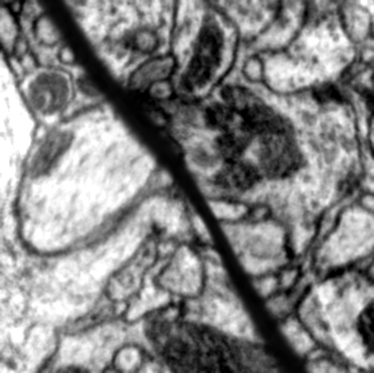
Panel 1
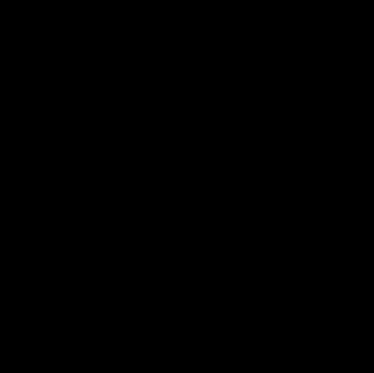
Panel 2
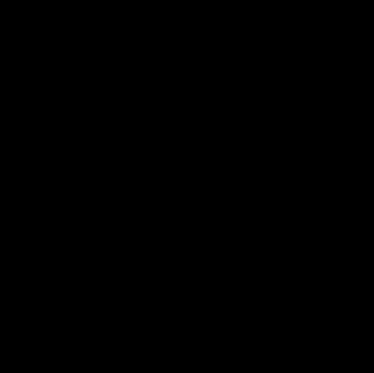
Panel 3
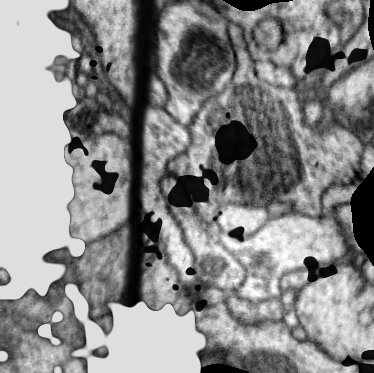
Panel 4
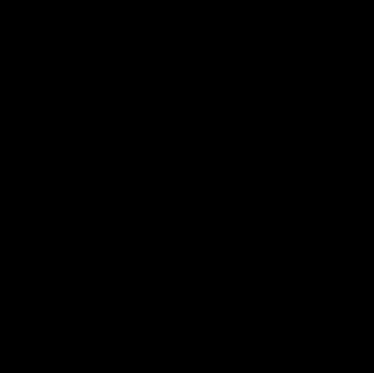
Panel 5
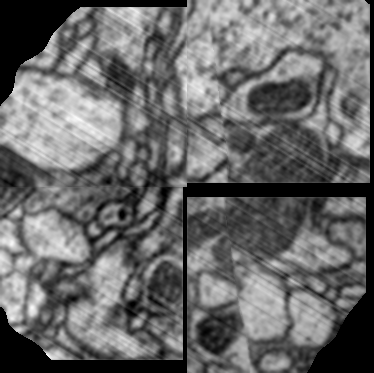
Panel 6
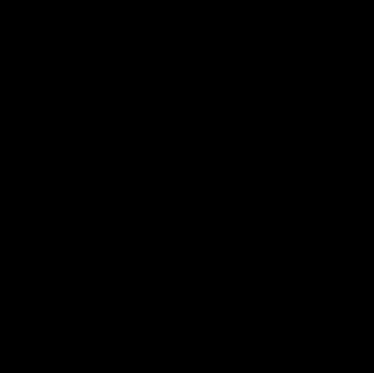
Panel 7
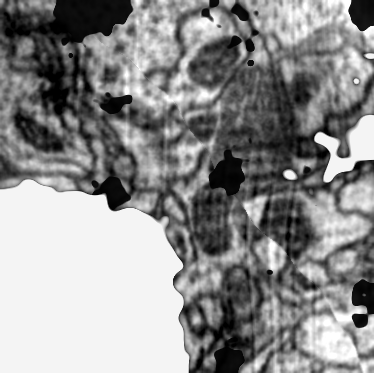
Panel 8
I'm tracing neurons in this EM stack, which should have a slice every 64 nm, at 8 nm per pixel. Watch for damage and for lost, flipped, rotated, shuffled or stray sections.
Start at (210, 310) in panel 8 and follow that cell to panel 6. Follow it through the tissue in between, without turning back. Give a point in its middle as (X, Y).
(132, 293)

